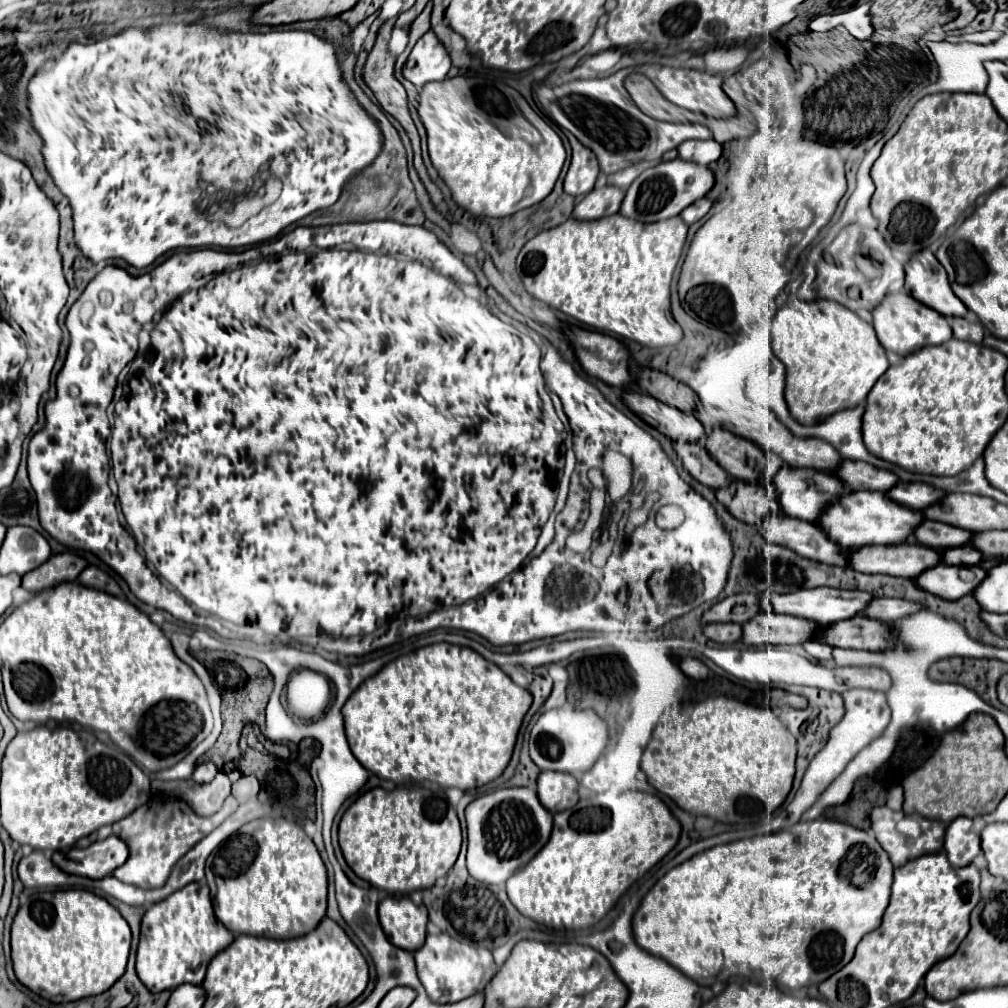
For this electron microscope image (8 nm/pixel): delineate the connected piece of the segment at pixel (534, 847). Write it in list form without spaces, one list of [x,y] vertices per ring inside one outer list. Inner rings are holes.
[[[528,787],[498,789],[494,793],[474,799],[466,807],[466,823],[468,823],[466,867],[474,879],[484,883],[506,883],[510,875],[514,875],[520,867],[524,867],[548,843],[550,831],[552,831],[552,815],[542,807],[536,791]]]

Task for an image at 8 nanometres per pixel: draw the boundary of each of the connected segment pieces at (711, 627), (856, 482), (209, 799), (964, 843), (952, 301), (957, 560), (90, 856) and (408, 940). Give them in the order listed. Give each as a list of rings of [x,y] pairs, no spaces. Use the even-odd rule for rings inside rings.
[[[706,623],[702,633],[716,643],[738,643],[742,629],[736,623]]]
[[[844,459],[844,465],[840,465],[840,469],[836,469],[836,473],[832,475],[840,477],[840,481],[844,481],[850,491],[862,489],[862,491],[886,493],[898,481],[898,477],[890,471],[876,469],[874,465],[868,465],[864,461],[852,461],[852,459]]]
[[[218,773],[208,785],[192,785],[192,779],[182,781],[154,781],[154,789],[162,793],[184,793],[184,801],[196,811],[200,817],[216,813],[224,799],[230,795],[230,779],[226,773]]]
[[[958,817],[946,829],[944,851],[954,867],[970,865],[980,853],[980,837],[972,831],[972,819]]]
[[[928,249],[916,253],[908,261],[906,291],[946,317],[964,317],[968,313],[966,305],[952,293],[946,269]]]
[[[960,545],[958,549],[946,549],[940,553],[942,553],[942,563],[954,563],[954,565],[978,565],[978,559],[982,561],[984,557],[972,545]]]
[[[110,835],[104,841],[96,841],[86,849],[72,847],[68,851],[56,851],[52,855],[52,861],[66,873],[90,879],[102,879],[110,875],[114,869],[124,865],[126,859],[128,847],[116,835]]]
[[[386,897],[378,907],[380,925],[396,947],[416,951],[424,945],[428,913],[424,905],[414,905],[408,897]]]

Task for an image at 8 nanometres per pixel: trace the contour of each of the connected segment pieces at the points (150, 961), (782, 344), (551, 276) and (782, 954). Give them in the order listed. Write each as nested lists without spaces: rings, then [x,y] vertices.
[[[190,883],[178,889],[164,901],[154,903],[144,919],[140,945],[136,955],[136,971],[140,981],[152,991],[160,993],[164,989],[176,989],[178,985],[192,983],[200,985],[210,959],[226,949],[234,941],[234,935],[216,919],[212,909],[212,899],[206,883]]]
[[[790,301],[772,321],[772,345],[776,357],[786,365],[786,403],[792,417],[802,425],[820,423],[840,409],[858,407],[866,401],[866,395],[888,369],[888,359],[872,329],[872,310],[858,312],[846,309],[836,301]]]
[[[620,213],[602,217],[600,221],[568,219],[558,227],[540,231],[520,249],[516,273],[532,297],[560,309],[580,323],[616,333],[644,347],[668,347],[676,345],[684,335],[670,313],[670,281],[682,253],[686,231],[688,225],[680,217],[644,225],[622,217]]]
[[[816,819],[816,821],[806,821],[806,823],[796,823],[790,829],[782,829],[778,833],[770,835],[760,835],[752,839],[740,839],[732,841],[726,845],[716,845],[708,851],[702,851],[694,855],[692,859],[684,861],[682,865],[670,869],[642,899],[634,919],[632,919],[632,929],[636,943],[646,949],[648,953],[662,957],[668,961],[672,967],[682,971],[686,977],[694,979],[698,985],[714,985],[716,981],[728,981],[732,975],[752,975],[760,973],[764,979],[776,981],[780,987],[788,989],[800,989],[800,987],[810,987],[826,981],[832,977],[836,971],[840,971],[844,965],[850,963],[854,957],[854,949],[860,943],[860,939],[874,931],[882,923],[882,915],[888,907],[890,899],[890,885],[892,885],[892,863],[888,859],[888,853],[878,845],[874,837],[870,837],[866,831],[860,831],[848,823],[840,821],[828,821],[828,819]]]

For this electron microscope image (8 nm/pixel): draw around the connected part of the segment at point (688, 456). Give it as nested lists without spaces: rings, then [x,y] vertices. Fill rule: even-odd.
[[[676,441],[674,443],[674,451],[678,455],[678,459],[682,461],[682,467],[700,483],[718,489],[728,485],[728,475],[726,471],[706,453],[706,449],[702,449],[696,443],[682,443]]]

